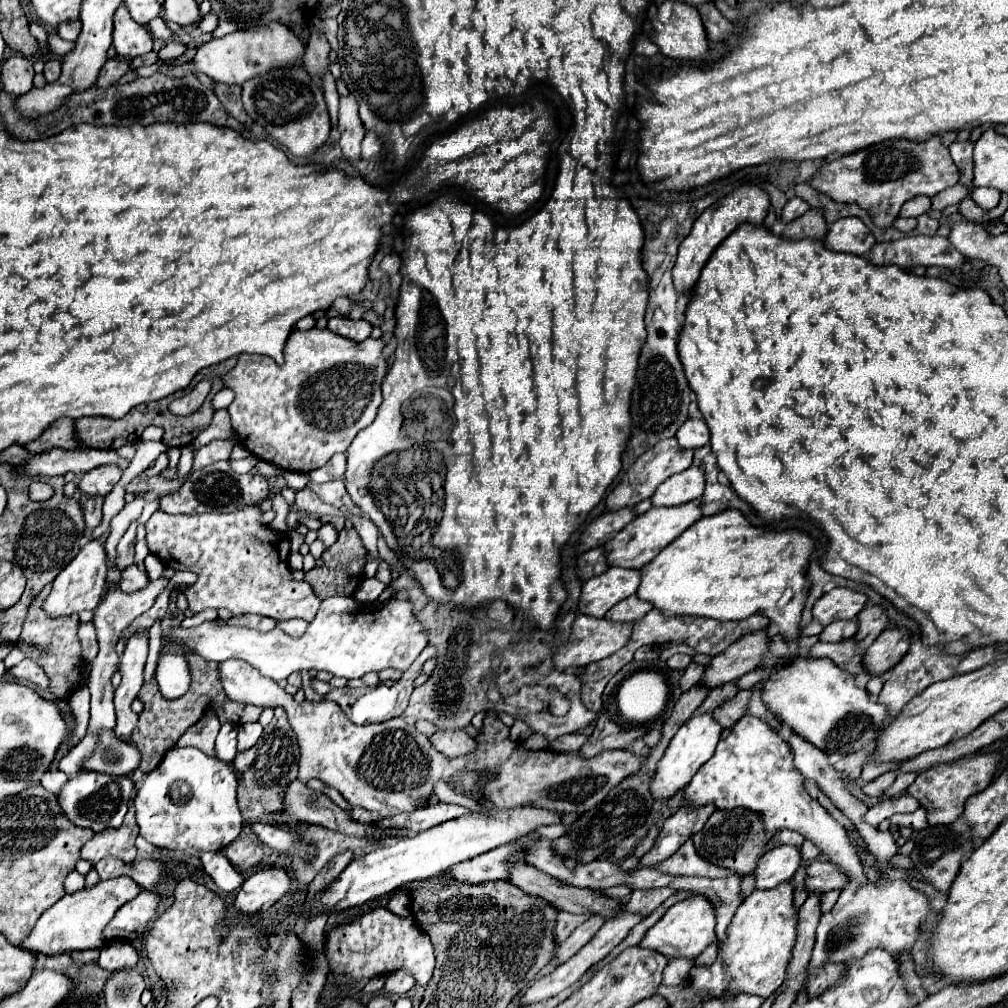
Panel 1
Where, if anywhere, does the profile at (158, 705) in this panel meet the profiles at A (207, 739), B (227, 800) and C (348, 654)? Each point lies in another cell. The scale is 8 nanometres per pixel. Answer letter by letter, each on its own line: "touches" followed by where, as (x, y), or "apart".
A: touches (198, 720)
B: touches (158, 764)
C: touches (203, 657)

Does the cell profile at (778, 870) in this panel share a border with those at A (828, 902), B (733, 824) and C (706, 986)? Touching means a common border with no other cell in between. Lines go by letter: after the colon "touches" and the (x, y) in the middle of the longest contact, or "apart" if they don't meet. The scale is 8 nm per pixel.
A: apart
B: touches (758, 860)
C: touches (773, 887)

